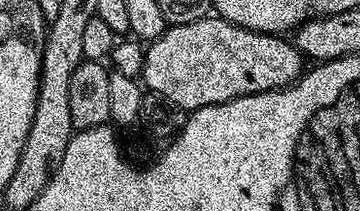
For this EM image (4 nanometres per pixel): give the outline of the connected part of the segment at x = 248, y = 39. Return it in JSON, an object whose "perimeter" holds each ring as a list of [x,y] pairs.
{"perimeter":[[[205,17],[165,26],[162,34],[147,44],[142,83],[151,94],[166,97],[174,101],[174,105],[191,113],[199,107],[225,103],[254,93],[275,91],[277,87],[291,87],[305,70],[304,54],[296,48],[291,38],[283,34],[267,35],[261,31],[251,31],[219,17]]]}

